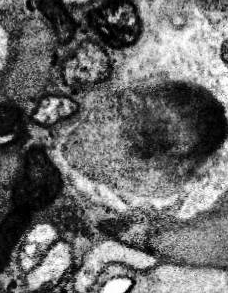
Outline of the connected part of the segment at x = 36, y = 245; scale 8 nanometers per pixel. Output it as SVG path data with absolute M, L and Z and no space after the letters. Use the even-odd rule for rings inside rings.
M38 222L34 224L28 234L26 234L26 240L22 244L22 250L18 254L20 258L20 268L24 272L32 270L40 258L44 256L44 252L56 242L60 240L60 234L58 234L58 228L52 224L52 222Z

